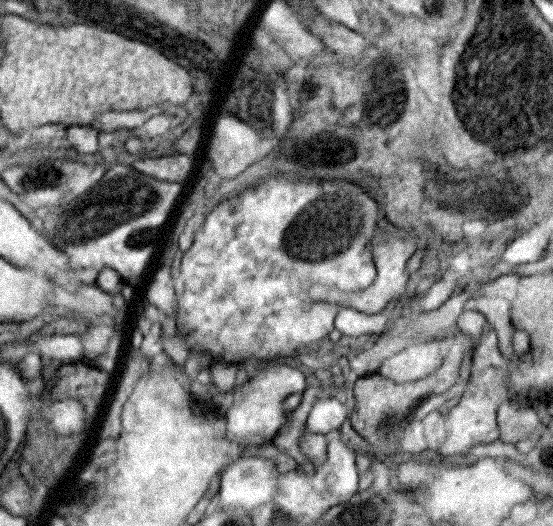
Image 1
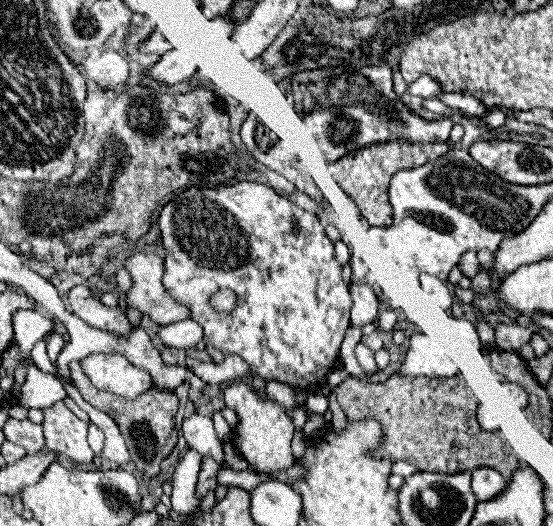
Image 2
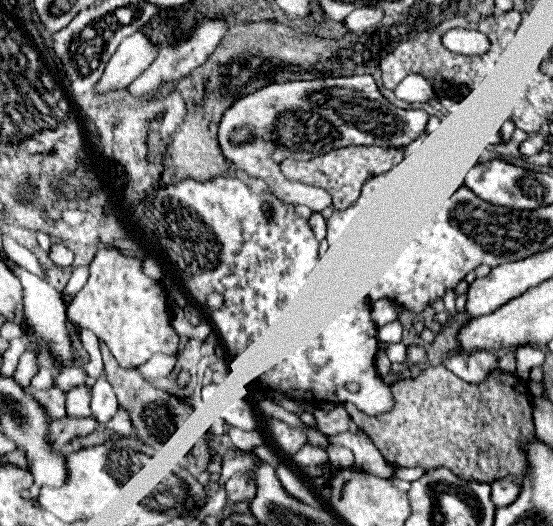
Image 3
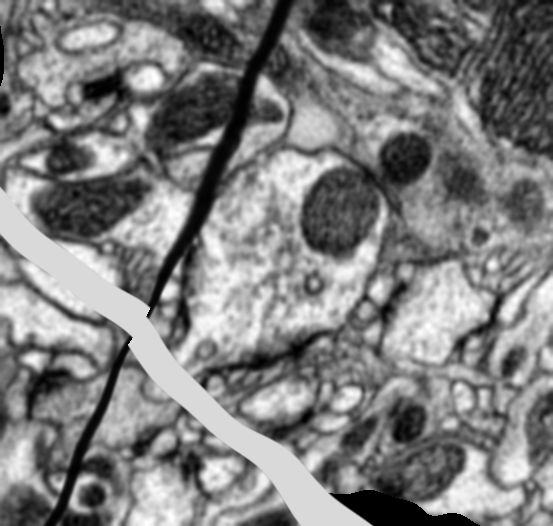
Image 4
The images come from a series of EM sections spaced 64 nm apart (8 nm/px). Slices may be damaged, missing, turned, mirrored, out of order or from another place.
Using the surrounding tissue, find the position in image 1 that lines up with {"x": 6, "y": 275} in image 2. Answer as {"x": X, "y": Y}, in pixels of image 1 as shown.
{"x": 525, "y": 257}

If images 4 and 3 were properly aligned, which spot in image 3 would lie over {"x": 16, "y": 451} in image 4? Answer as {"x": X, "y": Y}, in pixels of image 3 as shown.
{"x": 546, "y": 459}

